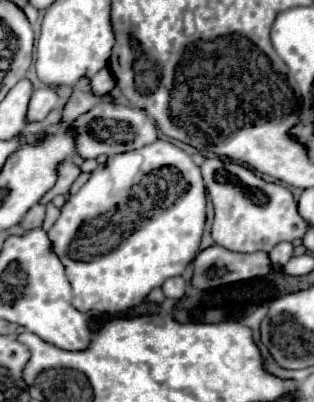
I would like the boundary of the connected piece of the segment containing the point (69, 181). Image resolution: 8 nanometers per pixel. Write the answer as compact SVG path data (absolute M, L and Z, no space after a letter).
M61 161L61 163L57 165L57 181L55 181L55 185L41 197L41 203L49 203L55 195L65 195L77 177L79 177L79 167L77 167L75 163L71 163L71 161Z

